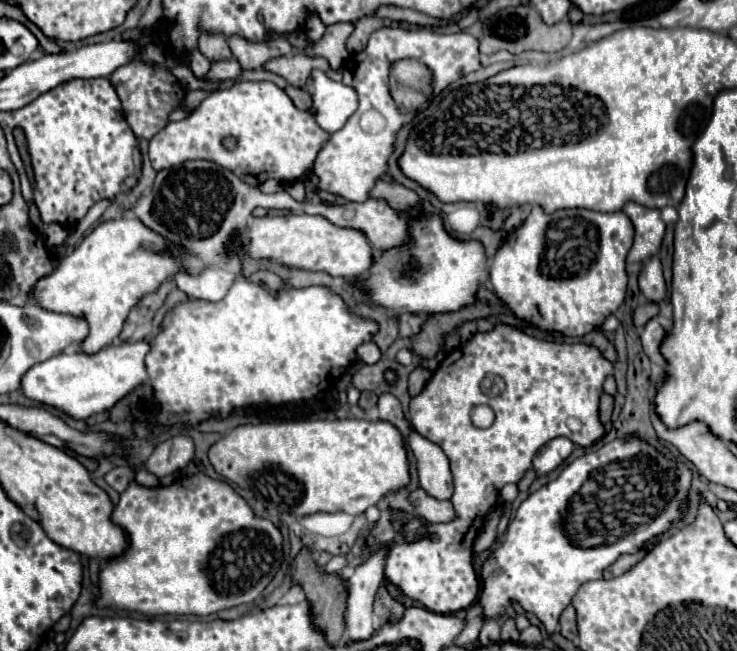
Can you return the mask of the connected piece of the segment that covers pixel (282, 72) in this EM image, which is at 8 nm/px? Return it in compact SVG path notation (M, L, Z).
M296 53L292 57L276 57L276 59L268 61L264 67L268 71L284 77L292 87L302 89L314 69L326 71L330 65L328 65L326 59L312 57L312 55L306 55L306 53Z

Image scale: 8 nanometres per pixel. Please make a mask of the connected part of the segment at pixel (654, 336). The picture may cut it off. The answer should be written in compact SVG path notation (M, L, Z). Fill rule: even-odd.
M668 309L666 313L662 311L660 315L652 317L652 319L646 323L646 327L642 329L642 333L640 333L640 341L642 341L644 353L646 353L648 359L650 359L654 365L658 365L658 367L664 367L664 365L666 365L666 361L664 361L664 357L660 355L658 347L660 347L660 343L662 343L666 331L668 331L670 327L672 327L672 317L670 317L670 309Z

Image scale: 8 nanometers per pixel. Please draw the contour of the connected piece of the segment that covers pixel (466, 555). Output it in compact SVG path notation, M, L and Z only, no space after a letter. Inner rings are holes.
M496 323L492 331L476 333L470 341L448 353L428 379L424 391L410 401L410 421L414 431L440 445L450 459L454 477L454 495L450 501L458 519L430 525L436 541L404 543L400 527L408 521L408 515L382 507L368 545L374 551L382 543L392 543L386 557L386 579L406 597L420 601L434 613L468 609L478 597L472 543L484 515L496 505L498 491L506 483L518 483L522 479L532 467L532 457L544 443L556 437L568 437L580 447L590 447L604 435L604 427L598 421L598 401L608 375L614 375L614 363L596 347L536 339L508 323ZM478 405L490 405L496 413L488 429L474 427L470 419L472 409ZM572 417L576 419L576 433L566 425Z

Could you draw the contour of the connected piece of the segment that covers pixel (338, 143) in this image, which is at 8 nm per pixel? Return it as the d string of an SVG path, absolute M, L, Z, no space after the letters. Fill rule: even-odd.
M382 27L382 29L374 31L370 35L370 41L368 41L366 49L356 53L356 55L352 55L352 63L348 61L348 65L342 67L344 85L356 89L360 105L352 113L348 123L340 131L332 133L330 141L322 147L322 151L316 157L314 173L320 179L320 189L336 193L336 195L340 195L340 197L344 197L348 201L364 201L364 199L368 199L368 193L376 185L376 181L388 171L388 159L392 157L394 147L396 147L396 135L402 129L402 125L406 125L412 119L412 115L402 115L396 109L396 105L394 105L394 101L390 97L390 91L388 91L390 65L394 61L406 59L406 57L418 59L424 65L428 65L428 69L434 73L435 94L439 94L442 89L446 89L450 83L458 81L460 77L466 77L468 73L478 71L482 67L480 65L480 53L478 53L478 39L472 37L470 33L460 31L460 33L452 33L452 35L436 35L436 33L426 31L426 29L402 29L402 27Z

